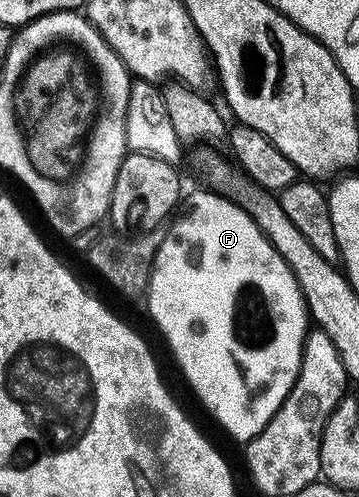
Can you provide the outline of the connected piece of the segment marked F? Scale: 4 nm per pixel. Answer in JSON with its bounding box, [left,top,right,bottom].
[148,194,312,445]

